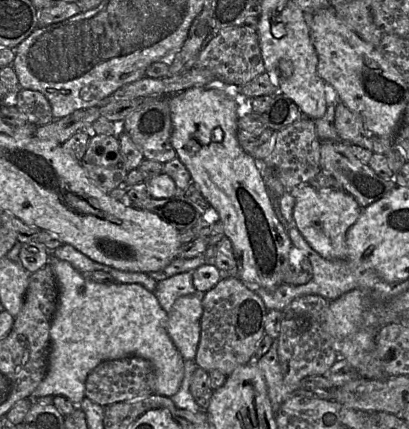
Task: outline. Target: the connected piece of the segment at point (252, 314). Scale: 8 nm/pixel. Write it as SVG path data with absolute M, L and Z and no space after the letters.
M220 279L202 295L200 340L194 359L197 367L228 376L238 367L253 362L258 342L265 334L266 314L262 299L246 288L240 279Z

